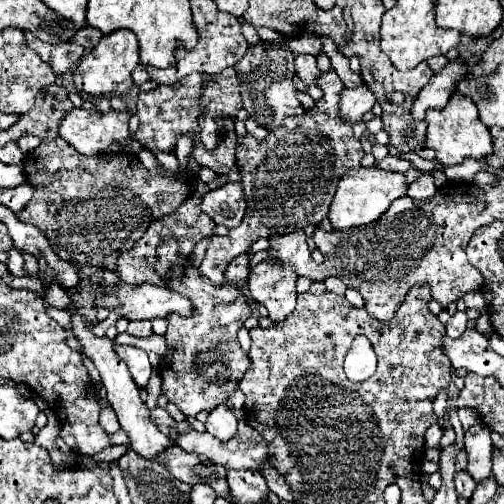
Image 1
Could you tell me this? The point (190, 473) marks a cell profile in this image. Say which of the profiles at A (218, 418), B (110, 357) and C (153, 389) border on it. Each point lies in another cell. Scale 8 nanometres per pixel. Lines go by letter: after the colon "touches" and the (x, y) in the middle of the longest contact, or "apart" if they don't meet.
A: apart
B: touches (163, 452)
C: apart

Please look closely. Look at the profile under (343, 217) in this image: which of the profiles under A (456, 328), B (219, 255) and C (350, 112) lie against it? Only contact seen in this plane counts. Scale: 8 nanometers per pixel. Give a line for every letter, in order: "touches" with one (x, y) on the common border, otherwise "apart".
A: apart
B: touches (337, 187)
C: apart

